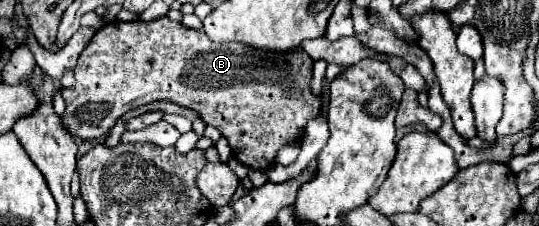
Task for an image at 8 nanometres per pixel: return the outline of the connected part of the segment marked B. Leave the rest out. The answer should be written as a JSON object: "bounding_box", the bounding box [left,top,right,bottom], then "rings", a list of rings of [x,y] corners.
{"bounding_box":[60,17,322,171],"rings":[[[160,17],[150,23],[110,21],[96,31],[96,35],[80,53],[78,65],[74,69],[76,87],[62,89],[66,111],[60,119],[72,137],[98,139],[106,135],[124,113],[150,101],[168,99],[194,109],[198,117],[214,125],[228,139],[228,145],[240,163],[250,169],[264,171],[274,163],[276,151],[288,141],[298,141],[306,123],[320,113],[322,99],[310,91],[312,63],[314,61],[302,49],[282,55],[258,51],[238,43],[214,43],[202,29],[186,29],[182,23],[170,21],[168,17]]]}

